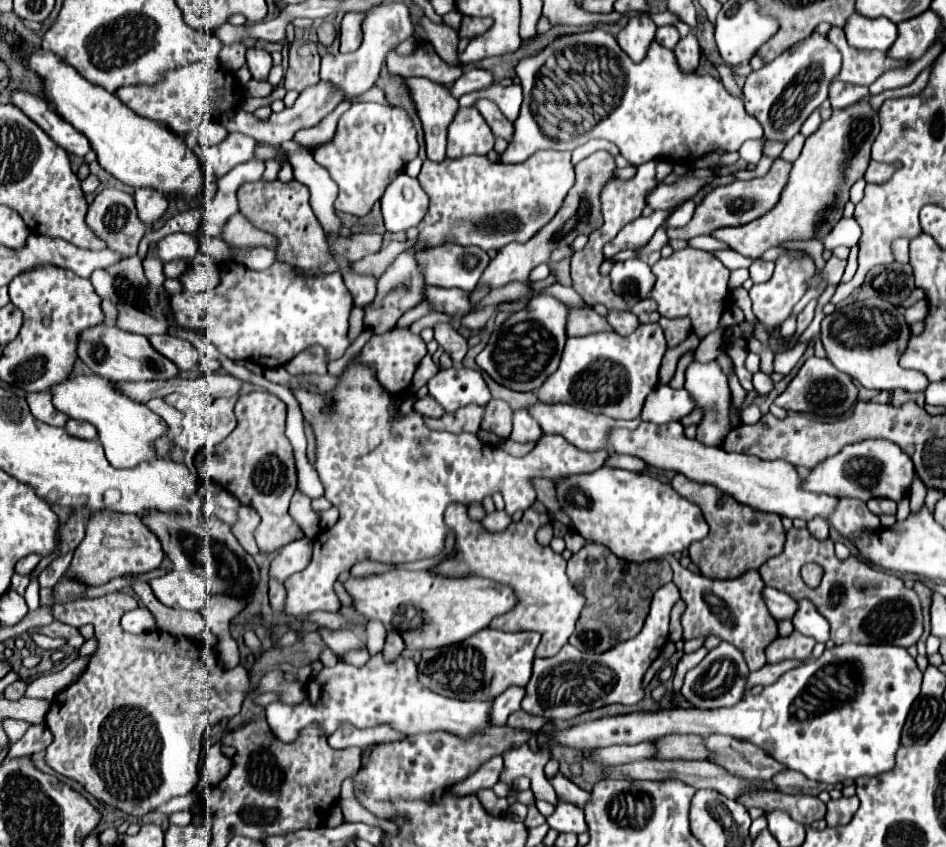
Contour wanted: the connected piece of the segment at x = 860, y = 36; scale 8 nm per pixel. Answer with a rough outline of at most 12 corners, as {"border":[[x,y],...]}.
{"border":[[854,13],[846,21],[850,47],[888,53],[898,39],[886,17]]}

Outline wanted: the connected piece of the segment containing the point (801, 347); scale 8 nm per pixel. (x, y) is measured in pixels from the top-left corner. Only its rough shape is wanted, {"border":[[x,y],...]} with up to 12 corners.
{"border":[[800,343],[776,354],[774,371],[789,374],[809,343]]}

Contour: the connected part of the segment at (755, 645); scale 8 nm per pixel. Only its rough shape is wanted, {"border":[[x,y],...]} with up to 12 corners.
{"border":[[664,555],[684,639],[718,635],[750,671],[778,637],[758,571],[718,581]]}

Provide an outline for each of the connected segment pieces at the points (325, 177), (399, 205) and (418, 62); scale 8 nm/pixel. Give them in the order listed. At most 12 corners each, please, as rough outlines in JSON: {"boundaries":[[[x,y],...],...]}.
{"boundaries":[[[296,141],[284,149],[294,179],[310,189],[310,205],[322,229],[338,237],[338,195],[328,171]],[[398,175],[382,197],[386,231],[416,227],[428,209],[418,179]],[[432,45],[412,55],[394,51],[386,59],[390,75],[454,83],[460,67],[446,65]]]}

